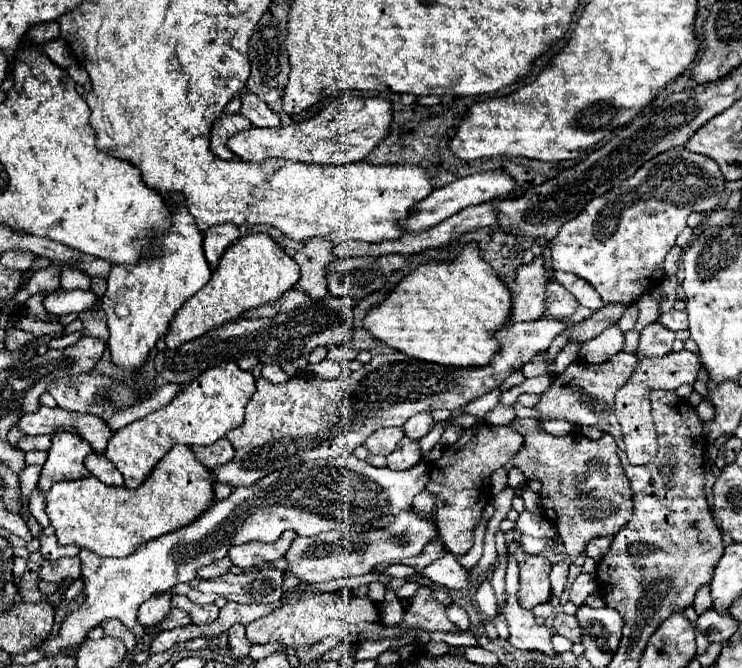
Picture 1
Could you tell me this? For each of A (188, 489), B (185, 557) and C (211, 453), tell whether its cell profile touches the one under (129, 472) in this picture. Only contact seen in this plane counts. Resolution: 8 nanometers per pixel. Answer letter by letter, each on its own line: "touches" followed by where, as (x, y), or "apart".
A: touches (155, 464)
B: apart
C: touches (207, 445)

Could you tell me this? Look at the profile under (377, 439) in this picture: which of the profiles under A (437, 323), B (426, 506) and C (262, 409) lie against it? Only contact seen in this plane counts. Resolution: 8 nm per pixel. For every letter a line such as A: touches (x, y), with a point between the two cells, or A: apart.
A: apart
B: apart
C: touches (378, 429)

